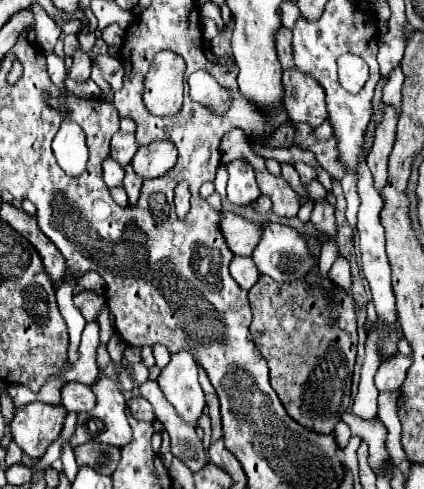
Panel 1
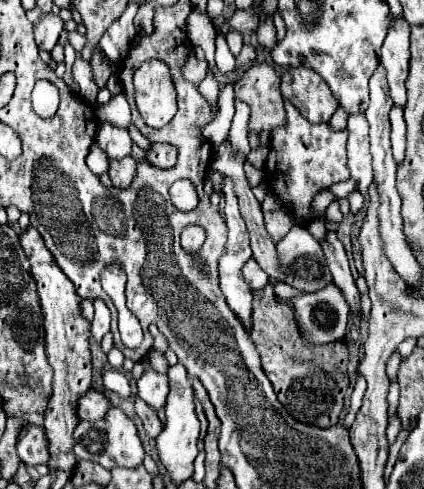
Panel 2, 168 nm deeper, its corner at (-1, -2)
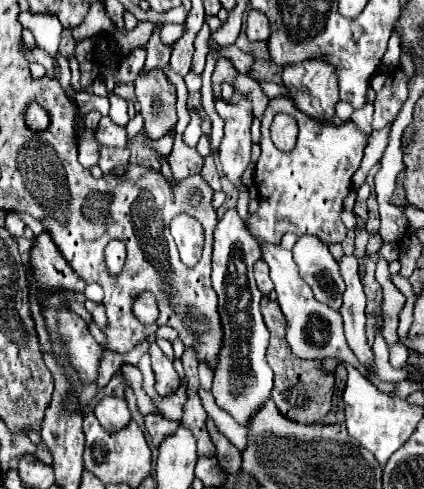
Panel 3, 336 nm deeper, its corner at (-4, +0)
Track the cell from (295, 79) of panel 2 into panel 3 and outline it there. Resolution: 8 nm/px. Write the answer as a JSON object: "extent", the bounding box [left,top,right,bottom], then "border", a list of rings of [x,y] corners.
{"extent":[284,60,338,120],"border":[[[306,60],[284,66],[284,86],[290,90],[296,106],[306,116],[316,120],[330,120],[338,102],[336,68],[326,60]]]}

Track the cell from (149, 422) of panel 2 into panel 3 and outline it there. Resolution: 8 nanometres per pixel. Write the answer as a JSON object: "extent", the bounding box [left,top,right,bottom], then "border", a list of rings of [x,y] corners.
{"extent":[146,414,178,448],"border":[[[148,414],[148,416],[146,416],[146,430],[148,430],[148,434],[150,434],[150,438],[152,438],[152,444],[154,444],[156,448],[160,446],[160,442],[162,442],[168,434],[176,432],[176,428],[178,428],[178,422],[166,420],[164,416],[156,416],[156,414]]]}

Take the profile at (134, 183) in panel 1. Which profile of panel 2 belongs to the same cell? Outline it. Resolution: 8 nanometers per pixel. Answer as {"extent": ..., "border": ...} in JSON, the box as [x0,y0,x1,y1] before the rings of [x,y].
{"extent":[109,158,137,188],"border":[[[123,158],[123,160],[111,160],[109,162],[109,176],[115,188],[127,188],[137,172],[137,160],[135,158]]]}

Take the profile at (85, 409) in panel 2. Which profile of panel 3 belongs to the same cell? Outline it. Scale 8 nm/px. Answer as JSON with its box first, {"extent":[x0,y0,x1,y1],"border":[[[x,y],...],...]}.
{"extent":[94,396,130,432],"border":[[[104,396],[100,400],[100,404],[94,408],[94,414],[96,414],[98,422],[102,424],[102,428],[106,428],[110,432],[118,432],[118,430],[126,428],[130,422],[128,404],[124,398],[118,398],[118,396]]]}

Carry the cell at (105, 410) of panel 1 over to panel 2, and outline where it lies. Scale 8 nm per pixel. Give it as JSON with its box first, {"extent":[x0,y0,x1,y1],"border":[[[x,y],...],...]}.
{"extent":[73,408,145,470],"border":[[[109,408],[109,414],[105,418],[101,418],[101,422],[81,420],[77,424],[73,440],[75,440],[73,452],[77,454],[79,460],[97,462],[107,470],[115,468],[115,466],[135,468],[143,462],[143,456],[145,456],[145,450],[141,446],[141,440],[137,436],[137,428],[135,428],[133,420],[129,420],[119,408]]]}

